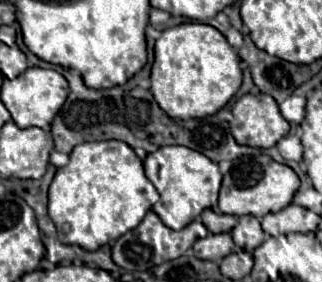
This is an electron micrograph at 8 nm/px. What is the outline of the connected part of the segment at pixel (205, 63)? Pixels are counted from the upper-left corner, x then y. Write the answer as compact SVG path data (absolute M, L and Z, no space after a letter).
M185 22L163 30L155 42L151 92L161 110L173 120L213 116L235 96L241 80L237 50L209 24Z

